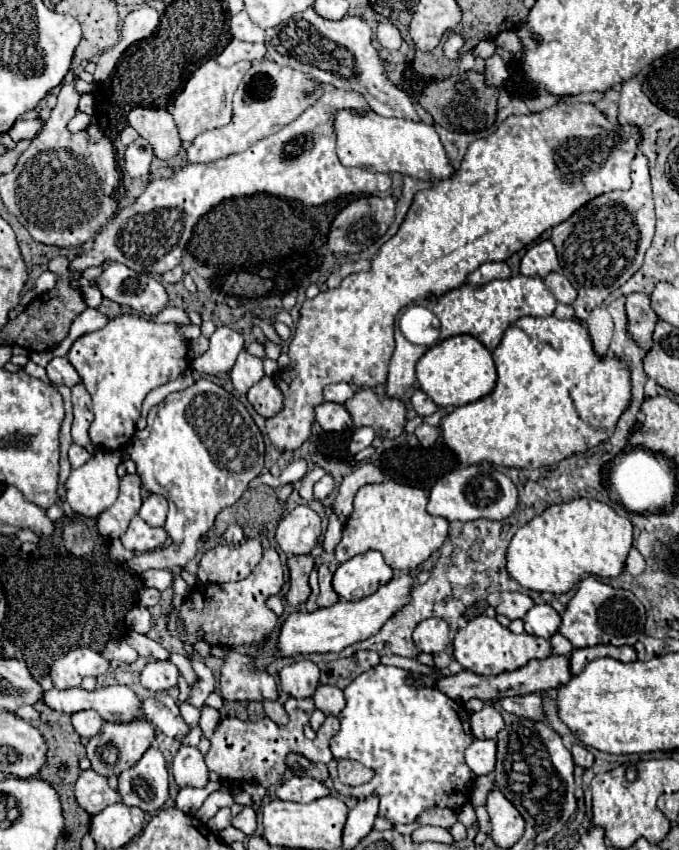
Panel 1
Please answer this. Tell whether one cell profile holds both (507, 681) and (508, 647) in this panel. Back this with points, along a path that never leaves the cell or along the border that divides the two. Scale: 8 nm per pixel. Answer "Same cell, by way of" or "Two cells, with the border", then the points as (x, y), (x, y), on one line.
Two cells, with the border (464, 670), (469, 670), (480, 676), (492, 677), (502, 672), (517, 670), (533, 659), (545, 660), (553, 654)

